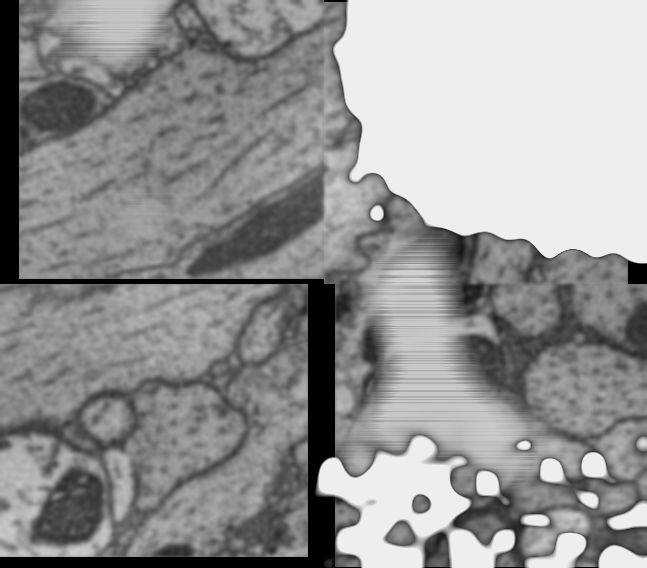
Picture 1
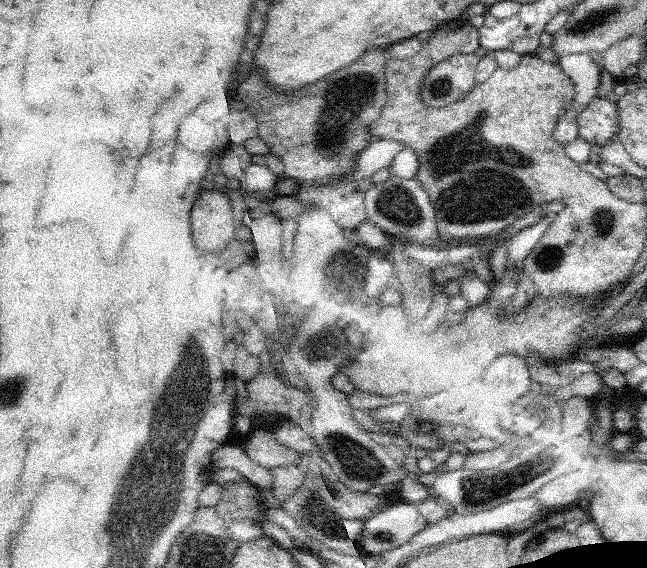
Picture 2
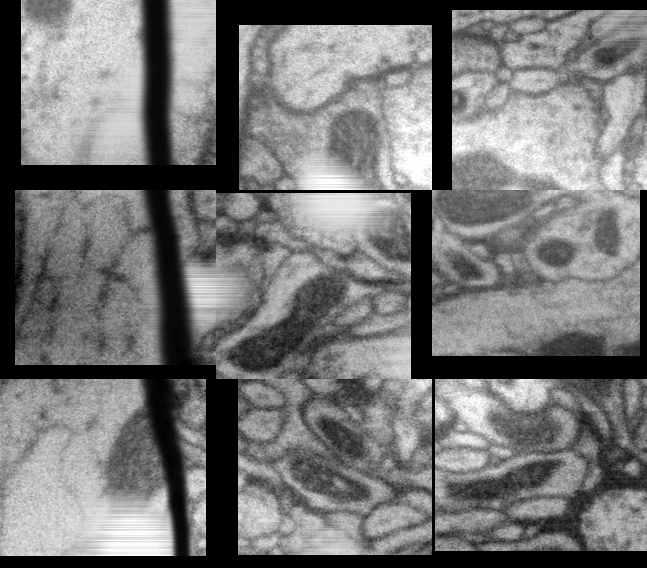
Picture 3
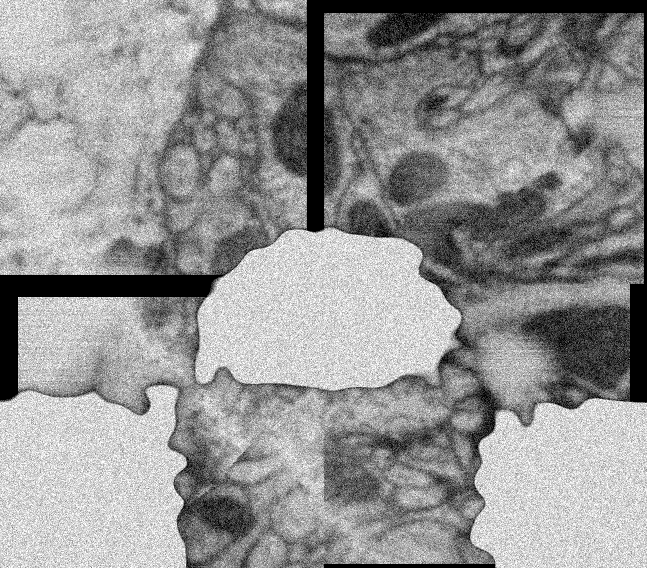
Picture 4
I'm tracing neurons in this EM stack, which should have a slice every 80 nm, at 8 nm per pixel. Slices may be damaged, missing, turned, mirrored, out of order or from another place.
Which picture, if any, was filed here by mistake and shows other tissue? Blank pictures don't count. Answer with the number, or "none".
1

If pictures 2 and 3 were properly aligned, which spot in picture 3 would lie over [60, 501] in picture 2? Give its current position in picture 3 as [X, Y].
[55, 455]

